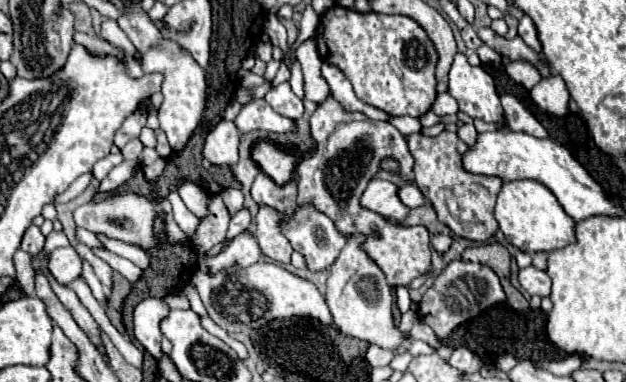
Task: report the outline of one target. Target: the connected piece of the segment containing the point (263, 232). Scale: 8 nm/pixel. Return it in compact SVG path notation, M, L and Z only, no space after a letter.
M260 206L254 222L256 222L256 238L260 242L260 248L266 258L280 262L280 264L290 264L290 254L292 246L286 240L286 236L280 232L280 220L284 216L276 212L270 206Z

